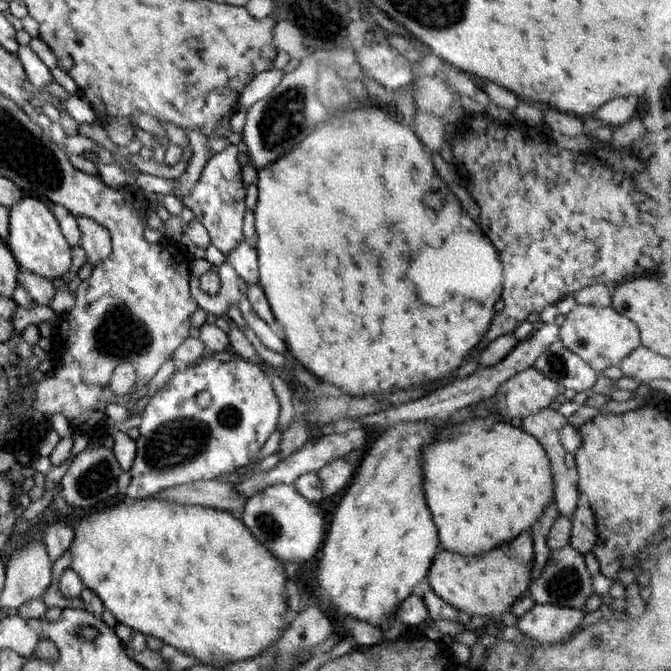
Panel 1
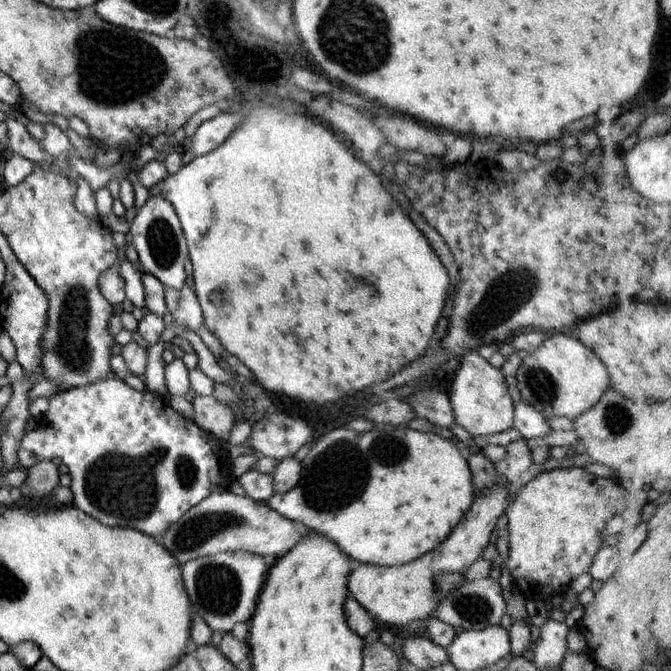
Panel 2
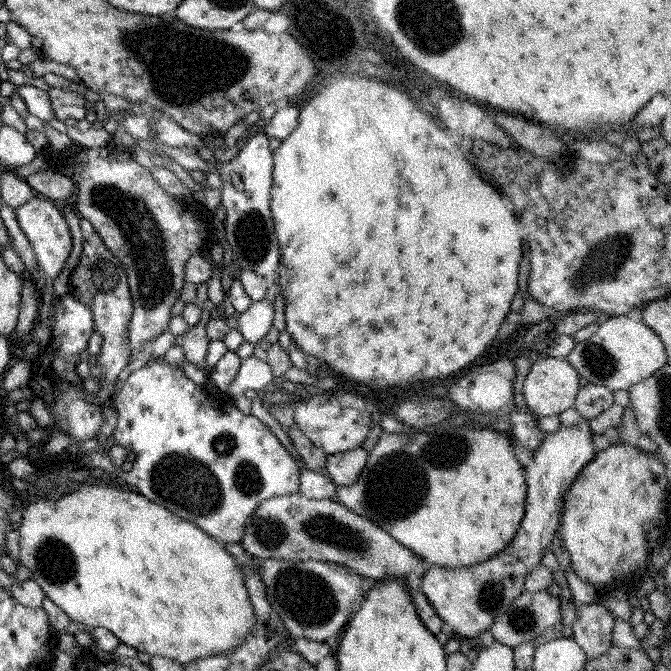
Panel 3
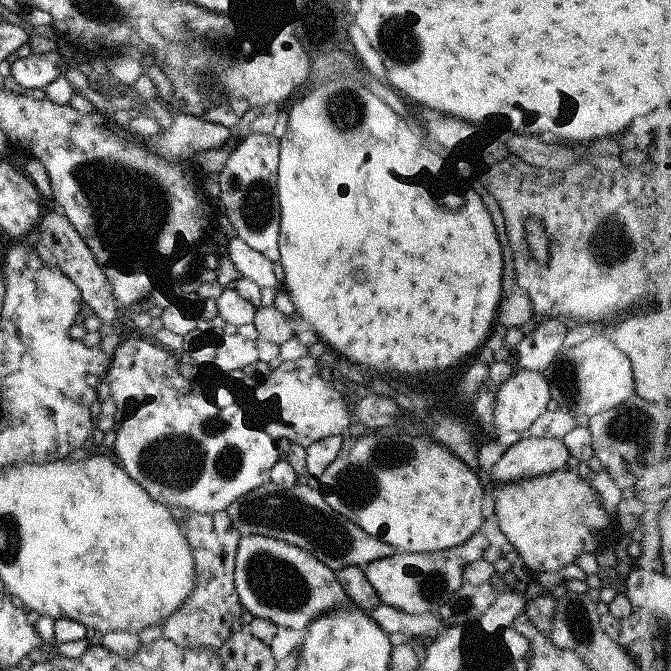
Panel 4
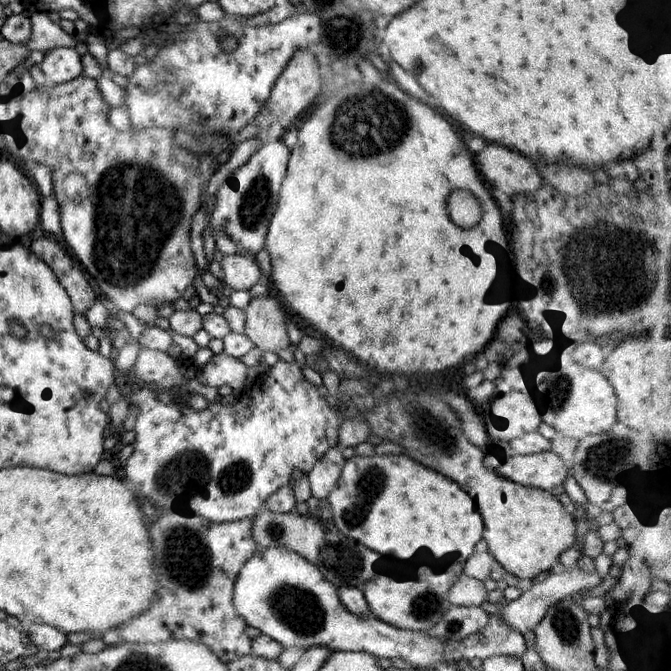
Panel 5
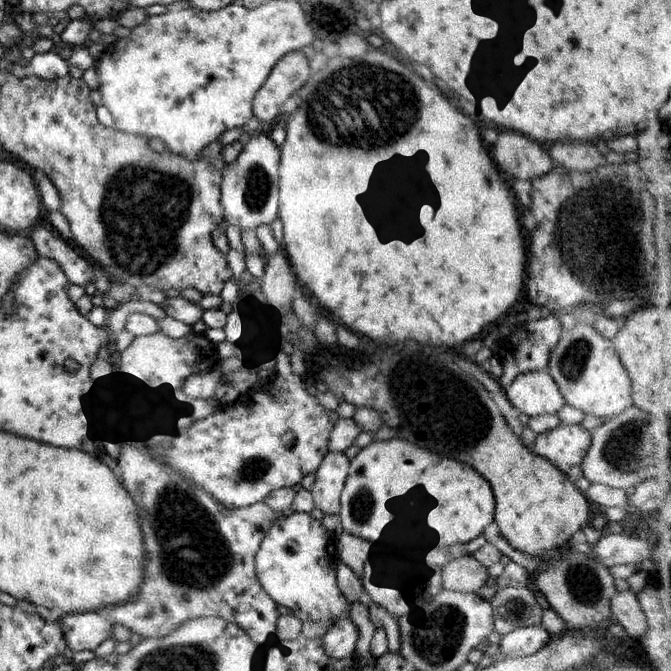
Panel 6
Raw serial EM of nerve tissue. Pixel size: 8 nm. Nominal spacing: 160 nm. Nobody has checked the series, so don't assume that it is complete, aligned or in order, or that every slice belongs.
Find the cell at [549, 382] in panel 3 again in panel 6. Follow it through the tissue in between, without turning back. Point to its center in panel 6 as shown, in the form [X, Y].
[536, 394]

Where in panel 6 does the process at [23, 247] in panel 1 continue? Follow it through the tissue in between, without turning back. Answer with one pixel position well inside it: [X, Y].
[11, 196]

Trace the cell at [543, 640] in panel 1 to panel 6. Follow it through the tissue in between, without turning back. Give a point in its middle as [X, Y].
[524, 642]

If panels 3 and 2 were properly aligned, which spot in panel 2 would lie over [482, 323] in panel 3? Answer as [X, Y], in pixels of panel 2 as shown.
[416, 334]

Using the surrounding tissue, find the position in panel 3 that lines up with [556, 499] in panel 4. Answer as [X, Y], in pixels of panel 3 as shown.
[597, 482]

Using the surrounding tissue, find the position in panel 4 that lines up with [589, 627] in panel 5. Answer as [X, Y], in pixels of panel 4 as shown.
[600, 602]

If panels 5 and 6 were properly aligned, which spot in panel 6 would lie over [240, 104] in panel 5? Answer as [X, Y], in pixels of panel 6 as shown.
[220, 96]

